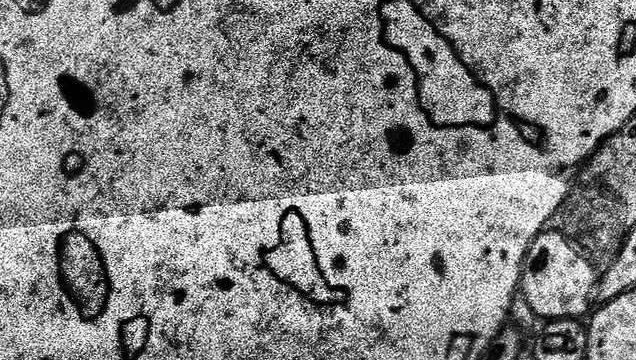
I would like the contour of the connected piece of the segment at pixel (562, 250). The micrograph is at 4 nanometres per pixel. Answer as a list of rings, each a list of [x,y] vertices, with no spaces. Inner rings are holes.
[[[545,230],[534,238],[524,259],[519,295],[522,300],[524,296],[534,315],[541,316],[541,321],[580,320],[587,317],[593,307],[598,268],[596,272],[595,266],[587,260],[589,257],[563,231],[552,231]]]

